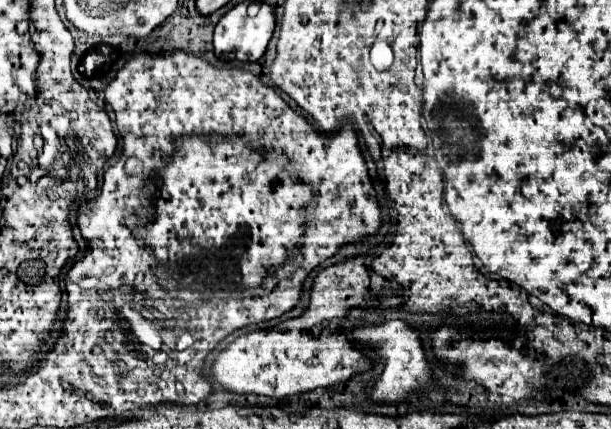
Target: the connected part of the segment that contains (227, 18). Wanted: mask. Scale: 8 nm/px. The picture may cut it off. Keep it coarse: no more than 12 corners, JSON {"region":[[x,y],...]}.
{"region":[[247,2],[215,26],[215,54],[257,62],[275,30],[275,10],[255,18]]}

